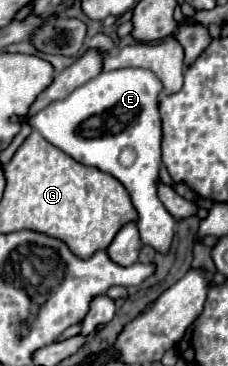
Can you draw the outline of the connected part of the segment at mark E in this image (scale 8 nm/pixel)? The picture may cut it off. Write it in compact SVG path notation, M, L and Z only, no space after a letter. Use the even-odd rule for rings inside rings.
M149 69L105 71L77 87L63 101L55 101L31 117L17 117L17 121L31 125L45 141L59 147L77 163L97 167L119 179L137 209L141 241L151 245L155 251L167 253L177 221L163 207L157 195L157 185L161 181L161 89L161 81ZM123 149L133 149L137 155L129 167L119 163Z

